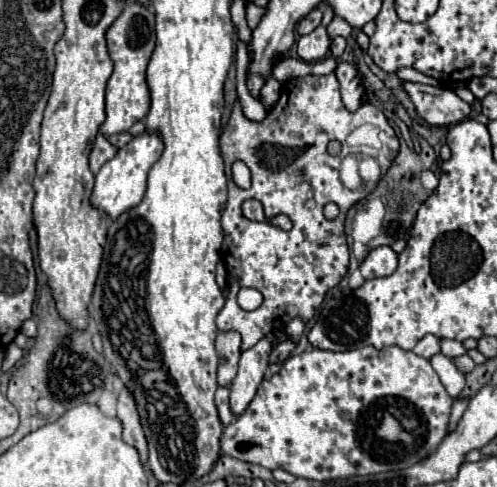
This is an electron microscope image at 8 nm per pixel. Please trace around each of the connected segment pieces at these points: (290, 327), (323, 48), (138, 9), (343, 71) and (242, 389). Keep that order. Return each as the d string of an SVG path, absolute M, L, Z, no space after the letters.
M294 319L294 321L290 321L290 323L286 325L286 333L288 333L288 337L290 337L294 343L298 343L302 331L304 331L304 321L302 321L302 319Z
M322 25L298 39L298 57L304 61L318 61L326 57L328 49L330 49L330 39Z
M140 3L124 5L118 19L106 31L108 55L114 63L114 71L106 85L106 121L100 125L102 135L114 135L128 131L136 121L146 117L150 109L150 91L146 87L146 65L154 51L154 11Z
M342 61L336 67L336 77L340 81L340 93L342 93L342 103L346 105L348 111L356 111L362 103L362 95L364 95L364 87L362 87L362 79L360 73L354 65Z
M260 339L254 347L242 351L238 373L230 387L230 407L234 415L240 415L254 399L258 385L268 369L270 351L272 351L272 345L268 339Z

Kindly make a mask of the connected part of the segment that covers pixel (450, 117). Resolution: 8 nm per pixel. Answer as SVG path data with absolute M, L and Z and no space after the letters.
M402 81L402 87L410 95L418 115L428 125L436 127L454 125L470 115L470 105L462 101L452 89L410 83L410 81Z

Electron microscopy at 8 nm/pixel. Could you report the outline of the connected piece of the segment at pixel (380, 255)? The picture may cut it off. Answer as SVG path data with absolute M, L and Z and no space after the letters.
M376 247L368 253L368 257L362 261L360 271L366 279L392 275L398 267L398 255L392 247Z

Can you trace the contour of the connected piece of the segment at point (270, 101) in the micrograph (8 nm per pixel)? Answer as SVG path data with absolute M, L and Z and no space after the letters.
M268 77L262 85L262 91L260 91L260 101L266 109L270 109L280 97L280 83L274 79L274 77Z

